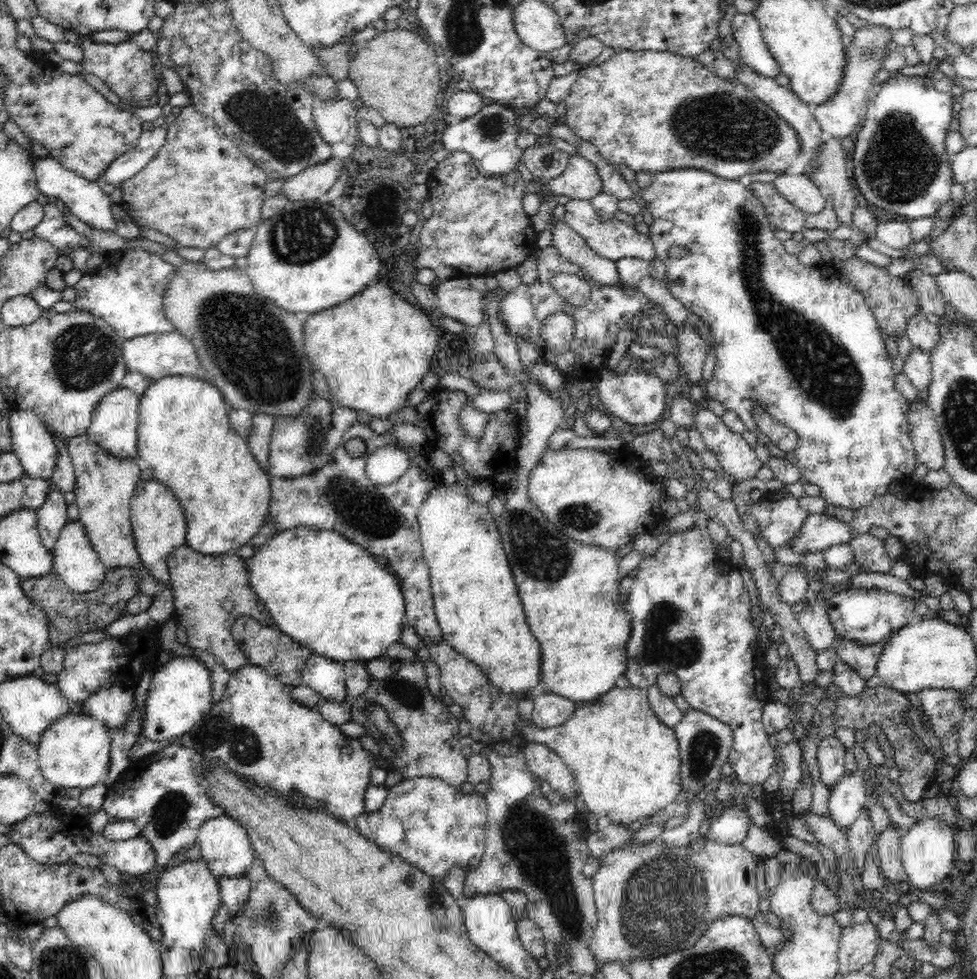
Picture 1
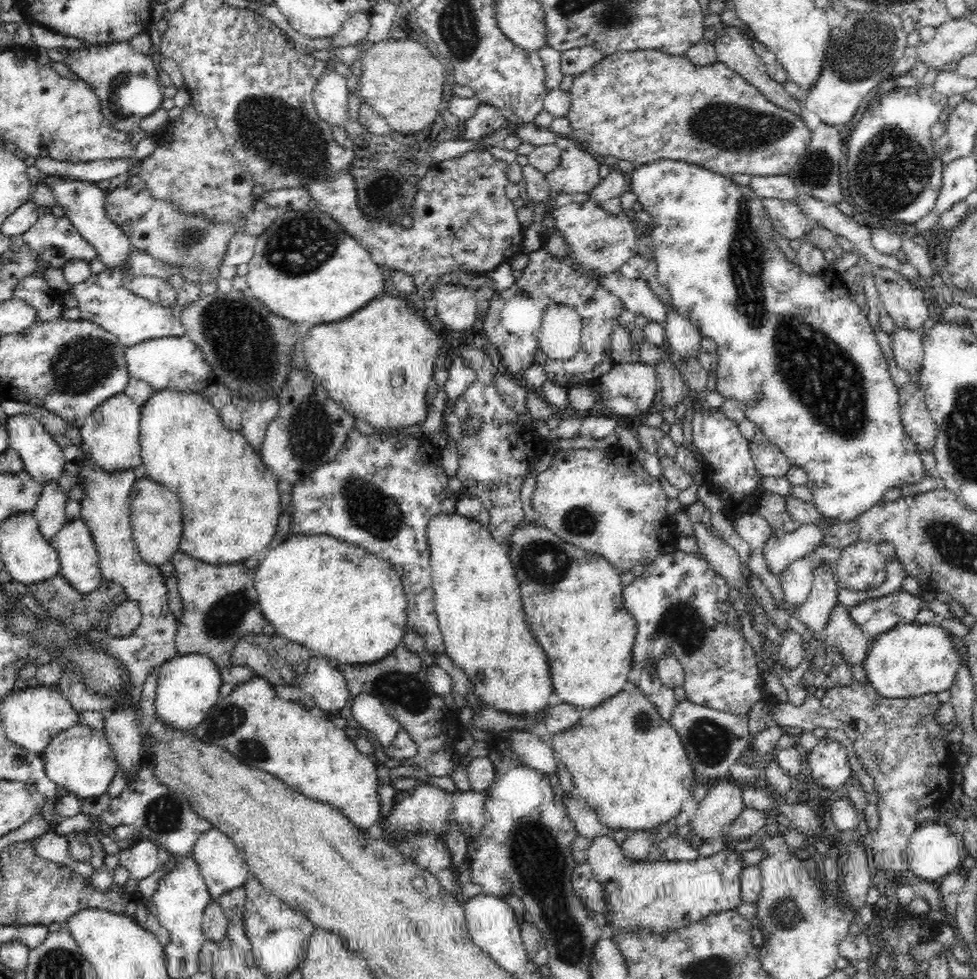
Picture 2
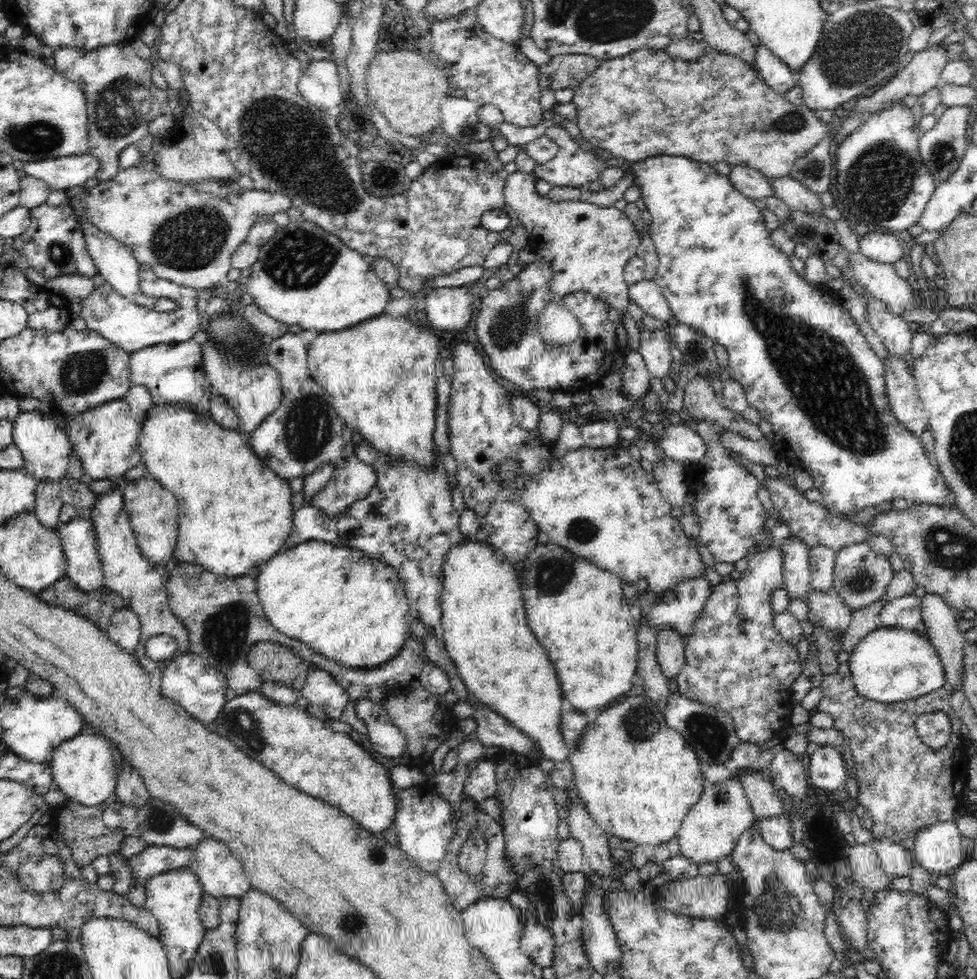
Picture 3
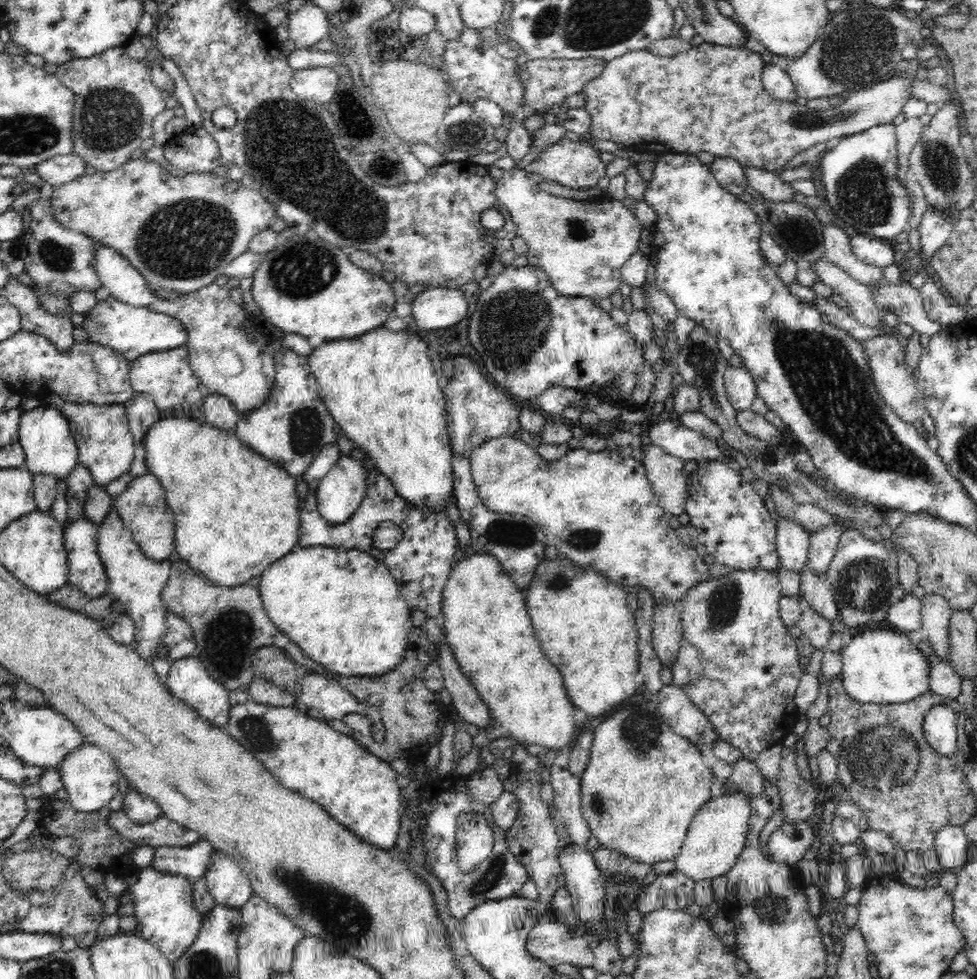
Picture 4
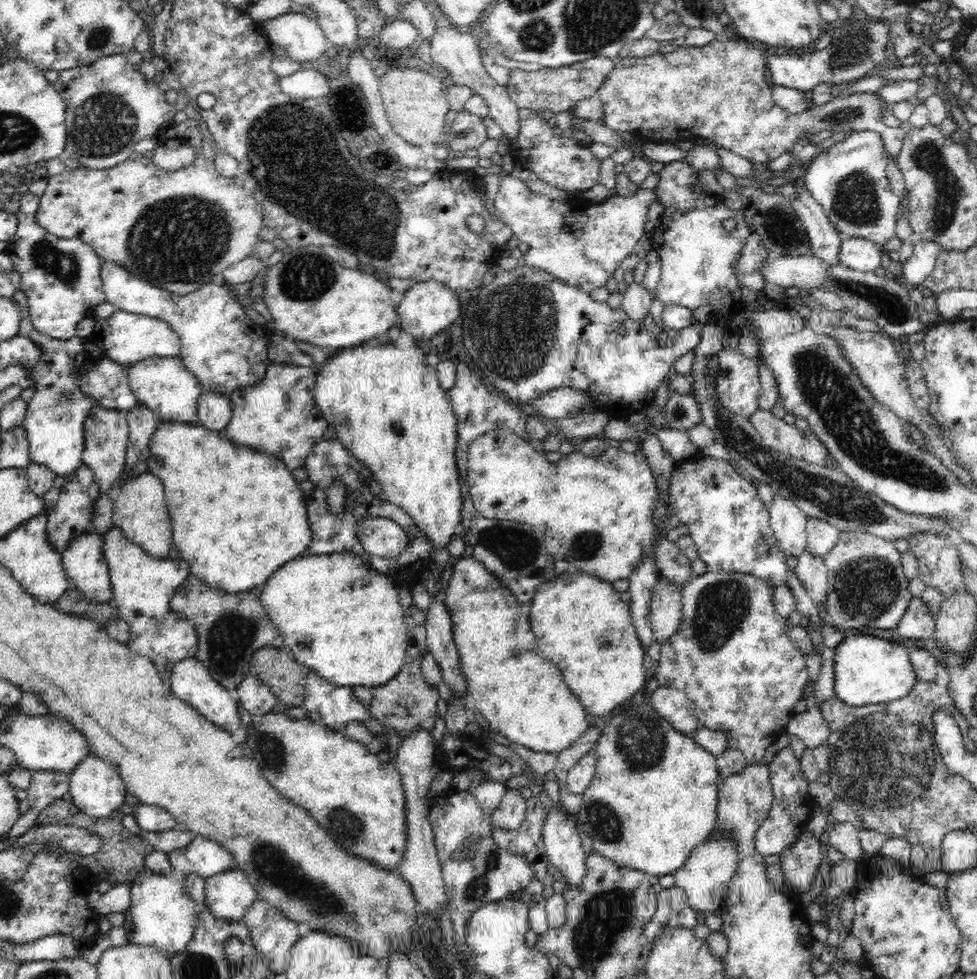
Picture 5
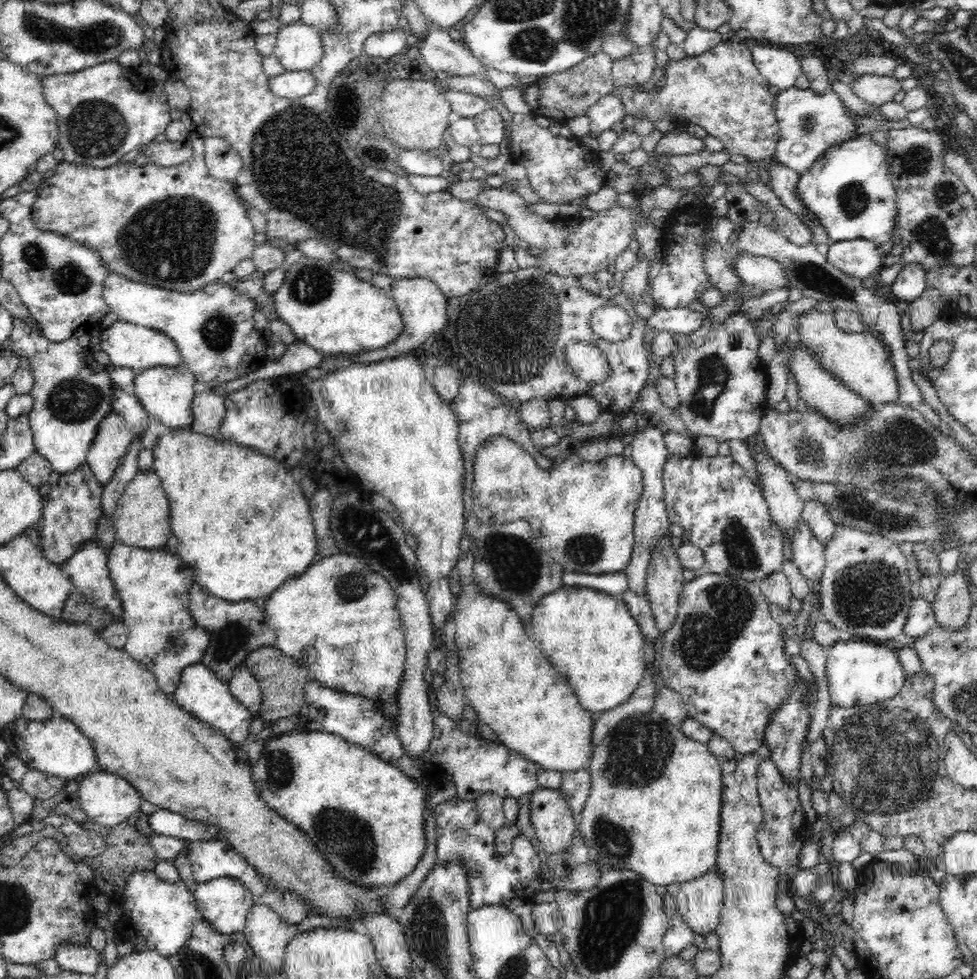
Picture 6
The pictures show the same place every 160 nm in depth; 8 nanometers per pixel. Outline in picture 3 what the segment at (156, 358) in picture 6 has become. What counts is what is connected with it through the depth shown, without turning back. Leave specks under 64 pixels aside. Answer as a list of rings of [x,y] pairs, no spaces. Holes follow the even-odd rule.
[[[162,278],[160,288],[168,288],[166,298],[174,298],[179,306],[177,310],[168,313],[149,310],[139,306],[130,299],[124,298],[108,283],[95,286],[94,290],[81,302],[80,316],[89,330],[94,330],[121,350],[129,353],[156,346],[156,344],[180,344],[191,340],[201,330],[201,312],[199,309],[199,290],[180,286],[176,282],[168,282]]]

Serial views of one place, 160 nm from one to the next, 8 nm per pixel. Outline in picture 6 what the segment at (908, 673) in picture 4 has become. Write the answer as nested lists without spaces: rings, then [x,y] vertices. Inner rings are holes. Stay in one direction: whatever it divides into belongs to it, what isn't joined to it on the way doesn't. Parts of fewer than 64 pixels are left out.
[[[862,638],[843,639],[830,646],[825,671],[831,703],[842,708],[872,707],[880,701],[894,698],[902,690],[907,676],[896,646],[867,642]]]

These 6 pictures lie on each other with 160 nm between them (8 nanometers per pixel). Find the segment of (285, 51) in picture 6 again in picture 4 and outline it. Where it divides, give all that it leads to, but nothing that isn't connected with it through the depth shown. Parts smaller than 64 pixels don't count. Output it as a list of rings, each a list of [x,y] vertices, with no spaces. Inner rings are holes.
[[[307,1],[287,18],[289,39],[302,48],[320,47],[328,38],[330,30],[330,13],[320,9],[314,1]]]

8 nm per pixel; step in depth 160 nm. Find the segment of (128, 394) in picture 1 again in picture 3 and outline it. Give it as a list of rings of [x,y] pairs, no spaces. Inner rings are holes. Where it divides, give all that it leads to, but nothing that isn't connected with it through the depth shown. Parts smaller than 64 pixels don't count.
[[[123,398],[105,402],[86,412],[66,414],[66,417],[68,437],[73,451],[82,461],[86,480],[106,480],[106,478],[118,480],[124,478],[124,473],[130,468],[140,464],[141,453],[138,441],[140,425]]]

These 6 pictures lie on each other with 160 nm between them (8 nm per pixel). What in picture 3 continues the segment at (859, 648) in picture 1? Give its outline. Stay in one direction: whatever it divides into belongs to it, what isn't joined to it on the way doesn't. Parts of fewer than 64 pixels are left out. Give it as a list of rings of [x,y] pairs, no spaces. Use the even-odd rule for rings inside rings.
[[[832,588],[829,592],[809,590],[807,597],[808,620],[828,631],[840,632],[842,636],[852,620],[852,610]]]

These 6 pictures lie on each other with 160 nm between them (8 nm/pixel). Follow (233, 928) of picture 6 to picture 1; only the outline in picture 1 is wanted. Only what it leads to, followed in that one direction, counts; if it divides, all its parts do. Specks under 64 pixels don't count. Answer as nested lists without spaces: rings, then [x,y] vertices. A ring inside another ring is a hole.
[[[224,815],[206,820],[199,828],[197,846],[200,847],[201,860],[204,860],[208,864],[210,871],[218,879],[218,882],[220,877],[236,878],[242,875],[245,876],[250,866],[252,866],[252,862],[256,859],[256,854],[252,847],[252,841],[250,841],[250,837],[248,836],[246,828],[240,822],[236,822],[232,818],[229,818],[229,816]]]

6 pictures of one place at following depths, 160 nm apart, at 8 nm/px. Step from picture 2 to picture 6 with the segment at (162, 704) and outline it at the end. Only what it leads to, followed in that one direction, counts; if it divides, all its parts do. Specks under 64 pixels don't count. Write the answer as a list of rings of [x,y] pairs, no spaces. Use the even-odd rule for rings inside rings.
[[[194,663],[182,670],[178,688],[170,695],[176,704],[196,717],[198,720],[209,724],[214,729],[226,735],[234,745],[244,745],[249,737],[250,723],[254,716],[245,706],[242,706],[230,692],[228,683],[214,674],[204,663]]]

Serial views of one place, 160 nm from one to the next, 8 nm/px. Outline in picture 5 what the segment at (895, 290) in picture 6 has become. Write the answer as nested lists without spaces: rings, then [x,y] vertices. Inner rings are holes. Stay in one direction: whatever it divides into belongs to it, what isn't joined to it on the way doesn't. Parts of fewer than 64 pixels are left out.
[[[920,239],[913,245],[913,253],[903,263],[901,281],[908,288],[919,288],[921,282],[933,271],[936,258],[942,252],[942,247],[936,241]]]

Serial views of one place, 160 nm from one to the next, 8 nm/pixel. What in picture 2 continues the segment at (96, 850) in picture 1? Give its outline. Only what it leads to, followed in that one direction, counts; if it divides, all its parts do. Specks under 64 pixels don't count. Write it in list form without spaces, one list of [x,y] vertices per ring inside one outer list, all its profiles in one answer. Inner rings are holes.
[[[141,838],[132,848],[122,849],[119,865],[123,866],[130,878],[138,881],[154,874],[168,862],[170,854],[152,841]]]

